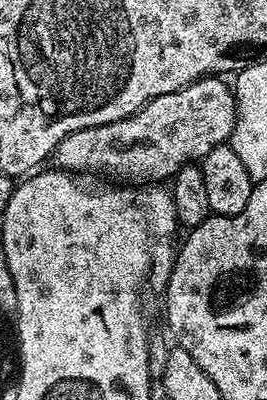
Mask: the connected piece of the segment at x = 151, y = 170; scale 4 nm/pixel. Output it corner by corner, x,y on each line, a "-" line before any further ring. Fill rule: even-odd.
219,76
204,77
187,85
184,89
174,91
170,95
160,95
158,99
148,101
137,113
124,121
106,123
92,127
86,131
78,131
62,141
56,148
54,161
59,168
73,174
81,175
87,169
113,169
121,173
124,179
141,177
144,183
164,183
175,178
176,173
184,165
204,158
214,147
225,144
236,129
238,106
233,86
228,85

